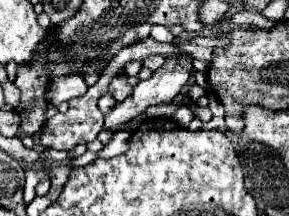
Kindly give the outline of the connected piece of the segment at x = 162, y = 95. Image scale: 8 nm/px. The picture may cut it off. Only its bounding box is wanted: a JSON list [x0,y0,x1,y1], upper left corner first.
[104,49,194,131]

